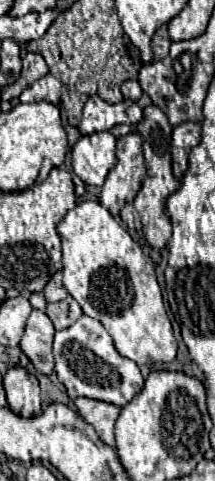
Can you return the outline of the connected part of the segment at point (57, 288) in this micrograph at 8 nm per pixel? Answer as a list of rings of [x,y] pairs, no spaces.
[[[55,273],[55,275],[51,277],[51,281],[47,283],[47,287],[43,289],[43,295],[45,295],[45,299],[47,299],[49,303],[53,303],[53,301],[61,301],[61,299],[65,299],[65,297],[69,295],[67,289],[63,287],[61,273]]]

